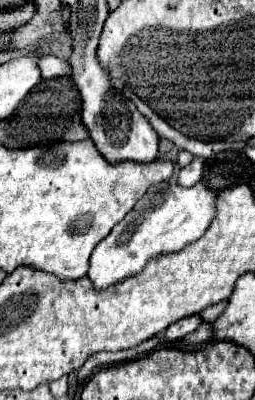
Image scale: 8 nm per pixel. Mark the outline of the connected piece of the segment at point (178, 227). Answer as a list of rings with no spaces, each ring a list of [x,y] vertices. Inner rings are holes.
[[[202,182],[184,188],[180,184],[156,184],[136,202],[128,216],[118,222],[112,232],[94,248],[92,262],[88,268],[88,280],[96,290],[110,288],[128,280],[128,276],[140,274],[148,260],[166,256],[182,250],[186,244],[198,240],[212,224],[216,216],[216,200],[220,192],[206,188]]]

